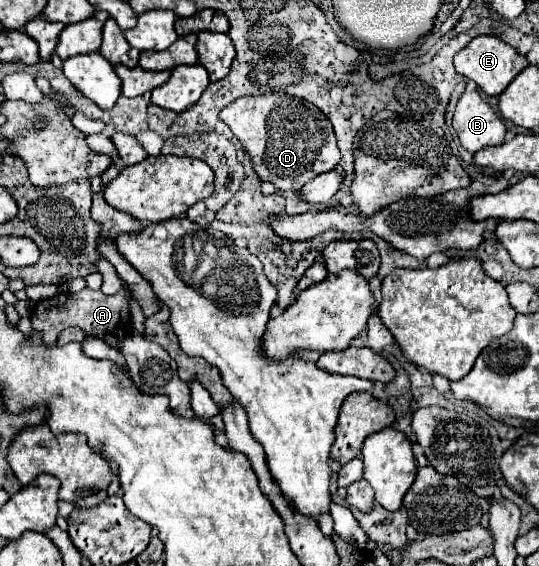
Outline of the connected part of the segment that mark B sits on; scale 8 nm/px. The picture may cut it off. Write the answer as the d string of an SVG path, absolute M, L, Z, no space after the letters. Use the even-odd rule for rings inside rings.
M465 91L453 115L453 129L469 153L489 145L501 145L507 133L503 119L487 105L477 91Z

